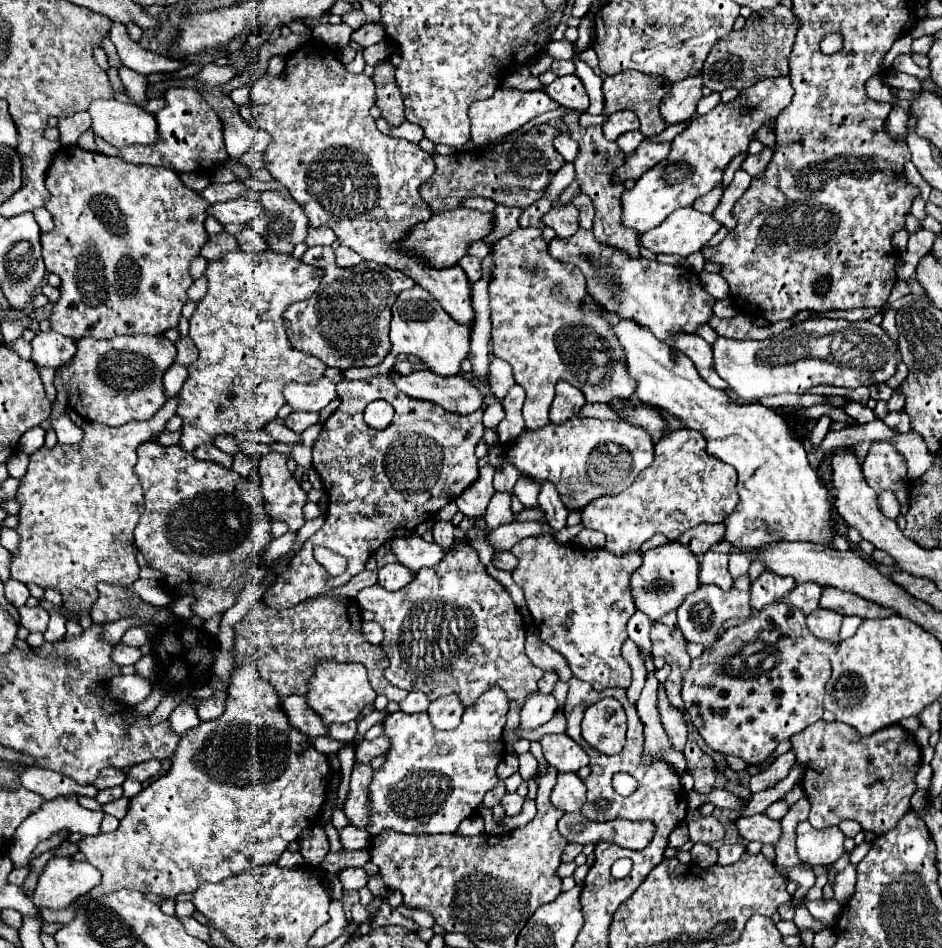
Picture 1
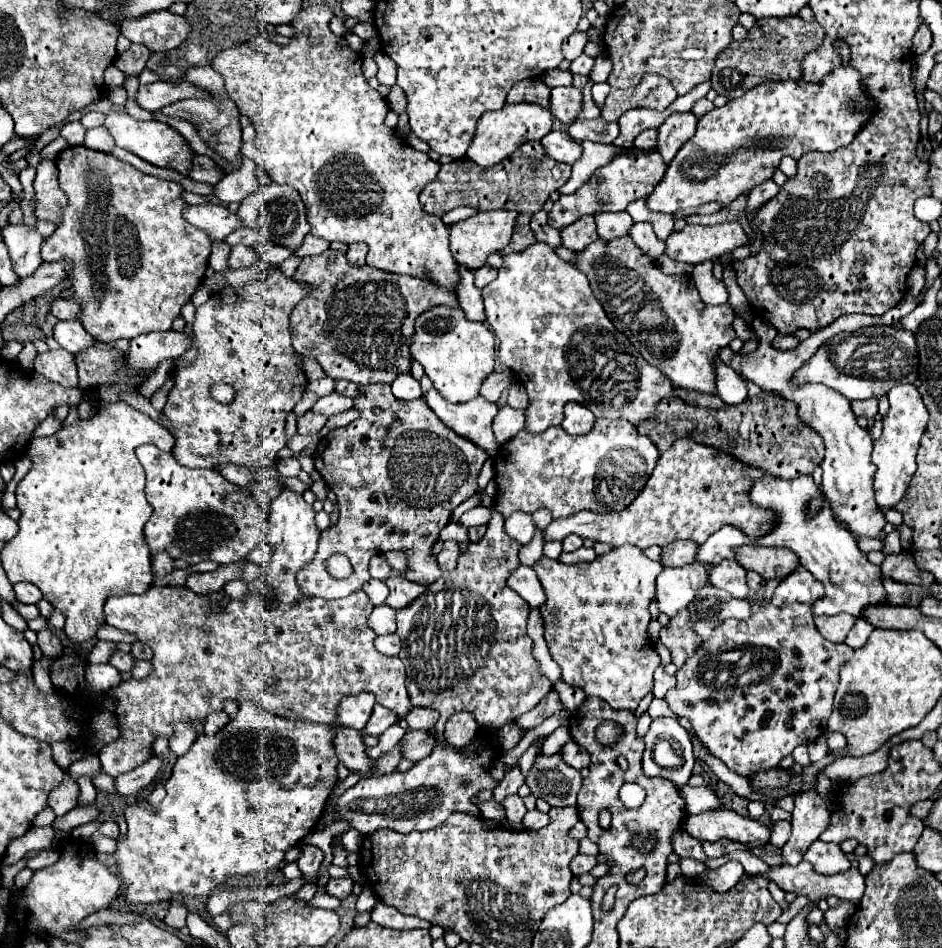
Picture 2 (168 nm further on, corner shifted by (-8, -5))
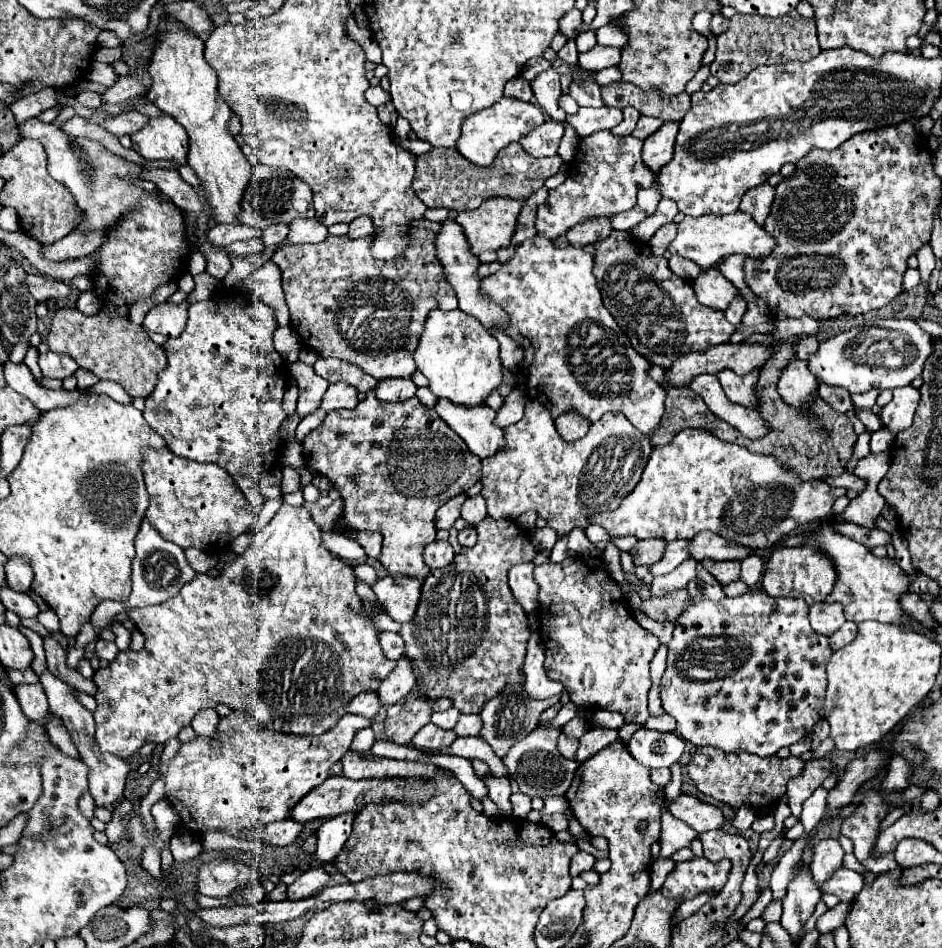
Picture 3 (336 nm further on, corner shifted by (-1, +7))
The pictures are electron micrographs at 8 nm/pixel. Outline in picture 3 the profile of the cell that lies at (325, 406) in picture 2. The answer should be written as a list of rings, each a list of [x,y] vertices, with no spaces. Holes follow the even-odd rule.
[[[335,382],[329,384],[321,408],[325,412],[335,412],[335,410],[343,410],[343,408],[355,408],[357,406],[357,390],[351,384],[345,382]]]

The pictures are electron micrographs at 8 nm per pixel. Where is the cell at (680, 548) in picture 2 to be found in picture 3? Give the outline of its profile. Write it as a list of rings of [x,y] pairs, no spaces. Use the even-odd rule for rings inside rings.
[[[651,538],[651,540],[639,540],[635,544],[635,548],[629,550],[633,562],[637,566],[641,564],[655,564],[657,560],[661,560],[661,556],[665,554],[665,546],[667,542],[665,540],[659,540],[659,538]]]

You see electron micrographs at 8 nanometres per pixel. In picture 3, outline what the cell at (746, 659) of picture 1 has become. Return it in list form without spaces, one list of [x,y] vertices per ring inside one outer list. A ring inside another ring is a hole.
[[[749,590],[739,598],[725,598],[723,602],[717,602],[717,604],[709,600],[699,600],[681,614],[681,620],[677,620],[677,628],[673,630],[673,640],[669,644],[667,670],[661,680],[661,702],[665,712],[677,720],[677,732],[683,740],[689,740],[695,746],[713,746],[723,752],[745,750],[757,756],[773,756],[779,748],[791,746],[811,732],[815,722],[823,718],[823,698],[827,688],[825,666],[833,650],[829,646],[829,636],[821,636],[811,628],[807,620],[807,608],[809,606],[801,598],[785,598],[785,596],[771,598],[763,590]]]

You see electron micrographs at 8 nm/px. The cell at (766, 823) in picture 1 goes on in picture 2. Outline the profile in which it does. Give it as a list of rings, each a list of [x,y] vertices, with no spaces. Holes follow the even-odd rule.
[[[726,808],[702,812],[702,814],[688,814],[684,818],[682,828],[690,836],[706,842],[718,842],[722,838],[728,838],[728,840],[742,842],[750,848],[758,848],[770,840],[770,830],[764,824],[760,824],[758,820],[744,818]]]

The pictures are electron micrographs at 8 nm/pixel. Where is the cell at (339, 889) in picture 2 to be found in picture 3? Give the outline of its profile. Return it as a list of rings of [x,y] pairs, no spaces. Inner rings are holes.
[[[311,868],[305,870],[287,890],[287,898],[289,900],[301,900],[301,898],[309,898],[317,892],[321,892],[327,884],[329,884],[331,874],[325,872],[323,868]]]

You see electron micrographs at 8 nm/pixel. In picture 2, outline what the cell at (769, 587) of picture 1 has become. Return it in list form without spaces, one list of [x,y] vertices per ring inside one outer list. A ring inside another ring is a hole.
[[[796,568],[796,572],[788,574],[774,590],[772,594],[772,604],[782,606],[782,604],[814,604],[824,596],[824,586],[806,570],[806,568]]]

